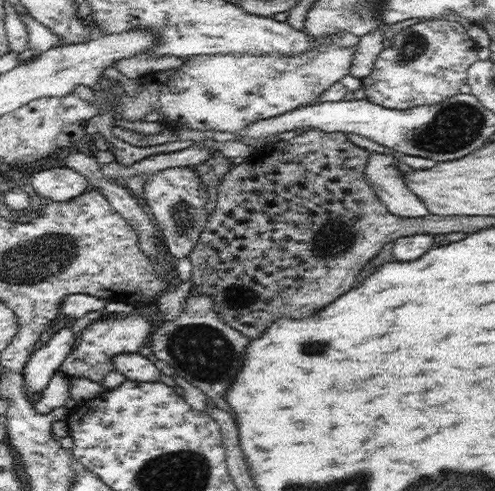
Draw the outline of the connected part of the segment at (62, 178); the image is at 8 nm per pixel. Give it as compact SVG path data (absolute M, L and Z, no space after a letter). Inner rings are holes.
M63 166L40 170L29 181L40 198L64 202L86 192L90 179L70 167Z

